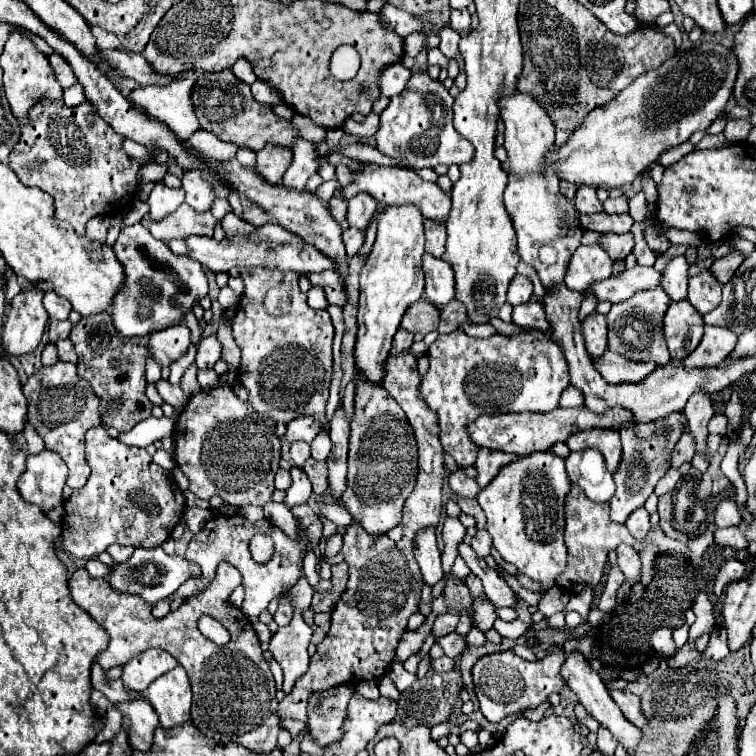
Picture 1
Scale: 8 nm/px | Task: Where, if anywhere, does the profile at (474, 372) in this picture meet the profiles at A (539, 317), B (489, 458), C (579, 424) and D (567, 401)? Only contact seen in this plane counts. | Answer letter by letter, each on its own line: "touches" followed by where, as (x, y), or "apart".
A: touches (537, 329)
B: touches (476, 456)
C: touches (502, 412)
D: touches (561, 394)

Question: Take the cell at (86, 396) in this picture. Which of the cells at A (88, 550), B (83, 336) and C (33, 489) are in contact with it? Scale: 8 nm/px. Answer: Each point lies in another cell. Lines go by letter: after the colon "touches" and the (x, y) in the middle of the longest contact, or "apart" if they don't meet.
A: touches (87, 457)
B: touches (92, 390)
C: touches (62, 460)

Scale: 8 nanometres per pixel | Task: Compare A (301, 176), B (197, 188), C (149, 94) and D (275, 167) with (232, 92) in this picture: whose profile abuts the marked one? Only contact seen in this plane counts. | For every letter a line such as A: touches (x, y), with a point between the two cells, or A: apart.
A: touches (305, 139)
B: apart
C: touches (193, 104)
D: touches (273, 142)

